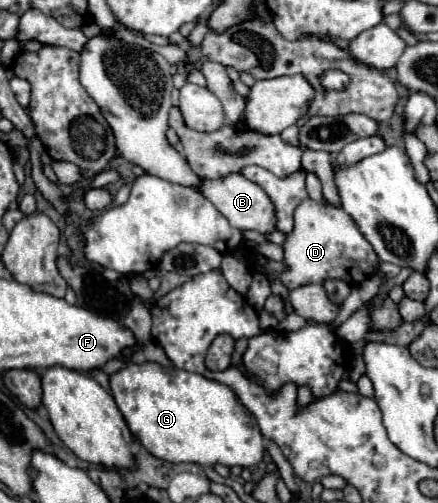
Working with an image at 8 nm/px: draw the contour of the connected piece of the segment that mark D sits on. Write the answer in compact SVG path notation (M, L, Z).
M305 199L295 209L295 229L283 243L287 271L279 275L281 283L291 291L309 283L323 283L327 279L343 279L349 285L359 285L371 277L377 265L377 253L369 241L359 233L355 221L341 209L329 203L315 203Z

